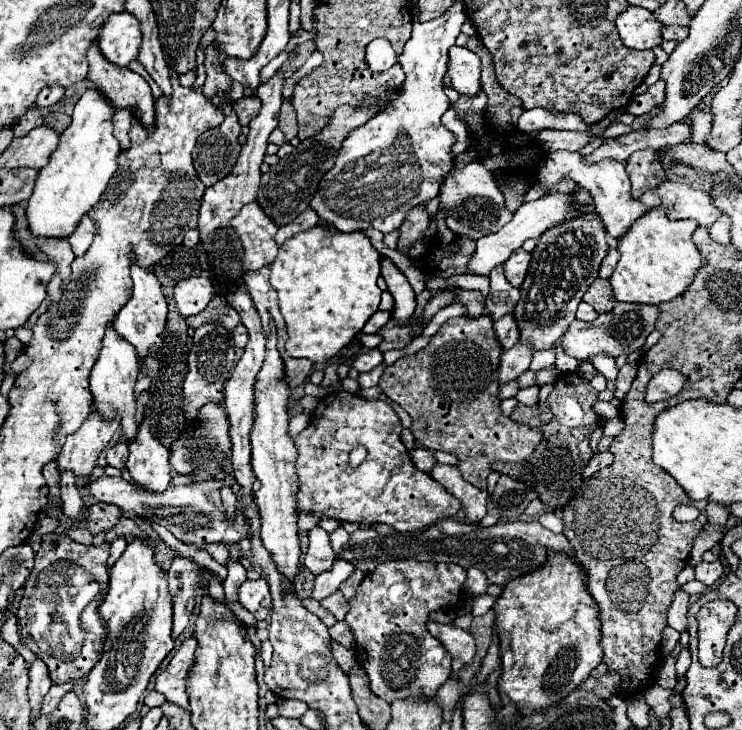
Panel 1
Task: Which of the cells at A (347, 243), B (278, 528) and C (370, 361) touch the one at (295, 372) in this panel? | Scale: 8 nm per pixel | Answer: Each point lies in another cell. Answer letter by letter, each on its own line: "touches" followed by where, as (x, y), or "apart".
A: touches (297, 358)
B: touches (284, 371)
C: apart

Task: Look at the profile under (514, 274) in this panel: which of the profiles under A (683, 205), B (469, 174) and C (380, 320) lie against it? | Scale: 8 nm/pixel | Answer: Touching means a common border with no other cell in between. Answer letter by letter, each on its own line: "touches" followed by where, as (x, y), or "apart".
A: apart
B: apart
C: apart

